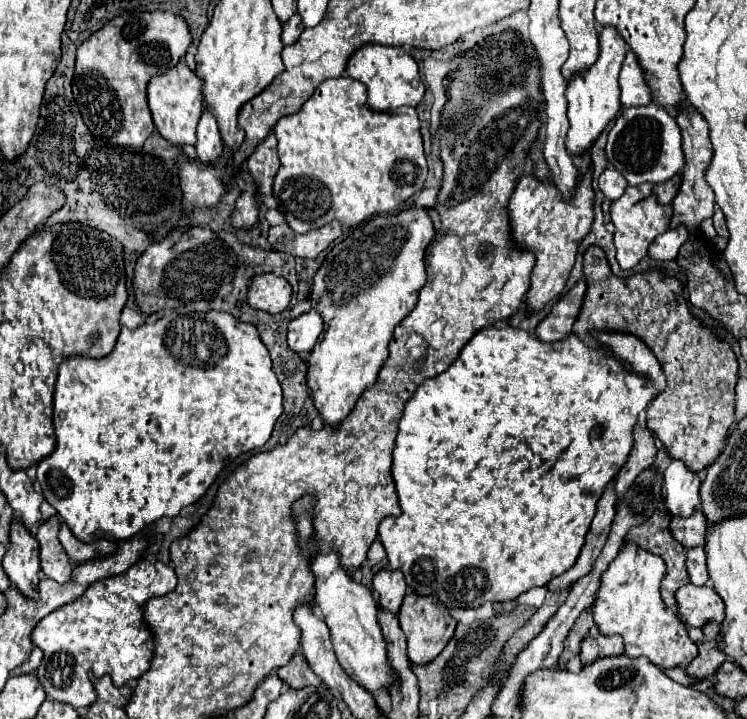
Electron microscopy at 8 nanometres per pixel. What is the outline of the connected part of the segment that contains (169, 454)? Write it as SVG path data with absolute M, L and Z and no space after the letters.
M196 312L196 314L168 314L154 324L142 324L136 330L122 326L118 342L106 358L68 358L58 370L58 382L54 392L54 428L56 428L56 450L42 460L38 468L38 484L44 498L56 508L66 526L82 542L96 540L128 540L142 532L148 524L160 520L162 516L178 516L182 508L198 502L208 486L216 480L218 472L224 468L226 460L232 460L244 452L260 448L268 442L272 428L282 414L282 388L272 370L272 358L268 348L262 344L258 330L250 322L240 322L228 312Z

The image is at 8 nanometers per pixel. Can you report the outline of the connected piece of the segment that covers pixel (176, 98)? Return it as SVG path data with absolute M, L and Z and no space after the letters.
M180 60L172 70L162 76L156 76L148 84L148 104L158 132L180 146L196 144L196 126L202 116L202 80Z

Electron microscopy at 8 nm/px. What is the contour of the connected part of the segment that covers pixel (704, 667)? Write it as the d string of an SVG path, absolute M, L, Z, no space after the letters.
M706 624L704 634L706 638L698 644L698 656L688 664L688 674L694 678L708 678L712 676L726 660L726 654L716 642L716 636L720 632L720 624Z

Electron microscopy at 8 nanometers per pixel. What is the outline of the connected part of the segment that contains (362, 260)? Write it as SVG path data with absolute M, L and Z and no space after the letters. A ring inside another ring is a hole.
M424 208L398 214L378 214L340 240L322 262L312 282L312 308L288 324L288 346L296 354L310 352L308 388L326 426L338 426L366 388L370 388L388 358L394 328L416 306L428 278L424 252L434 240L434 226ZM324 320L324 334L322 332ZM320 336L320 342L316 344Z

